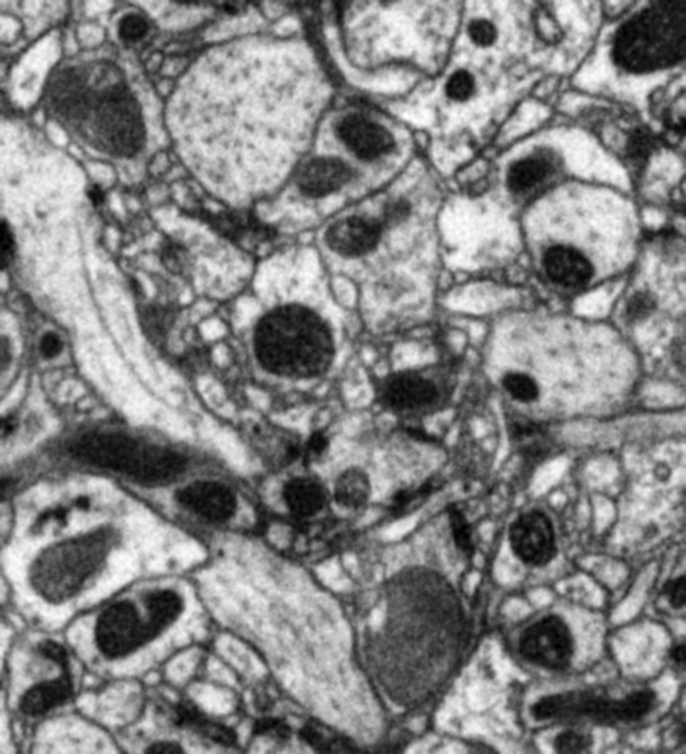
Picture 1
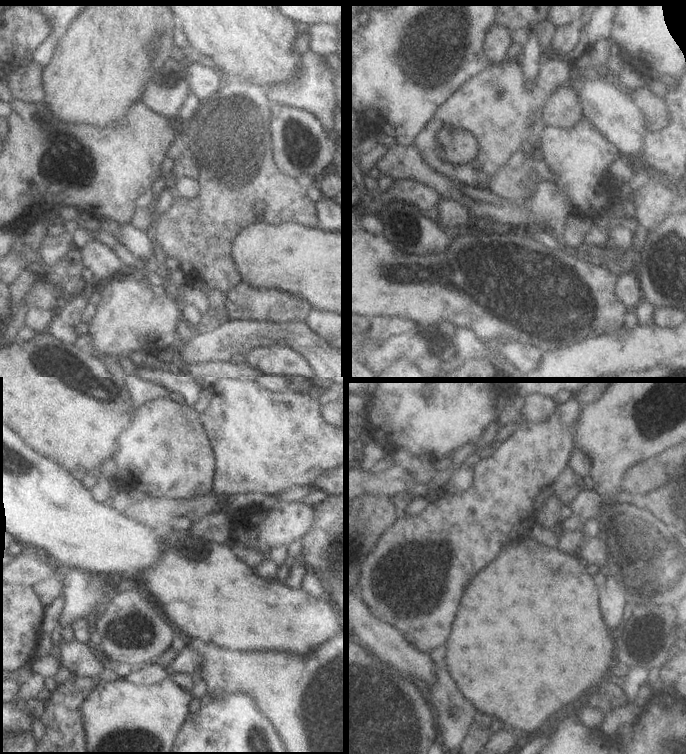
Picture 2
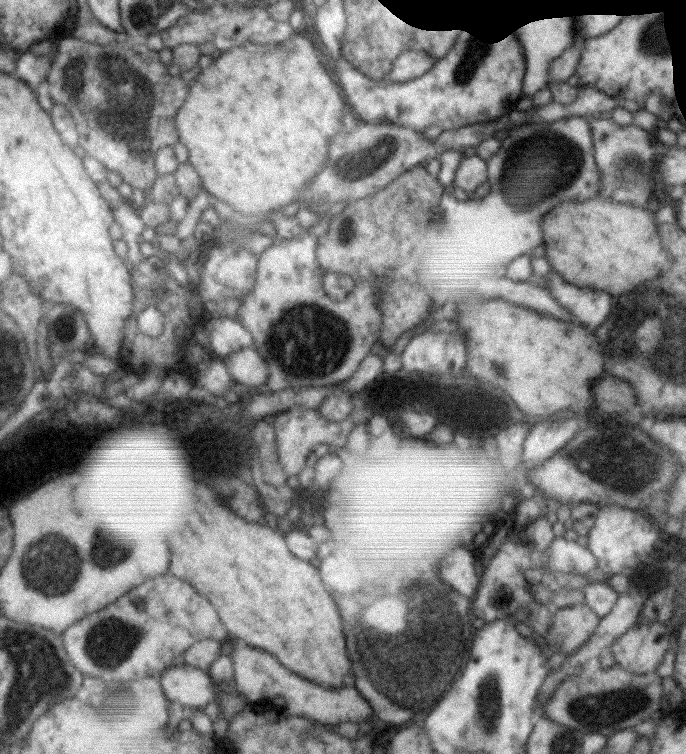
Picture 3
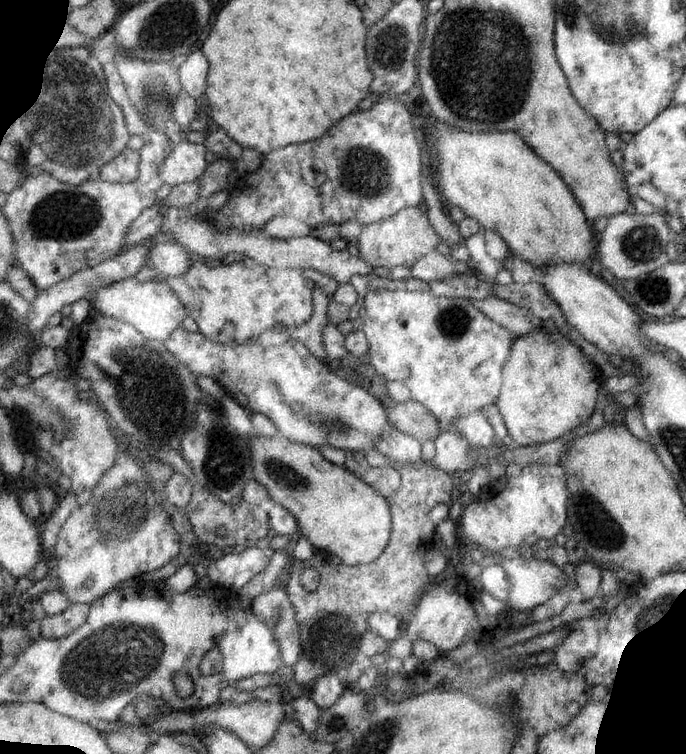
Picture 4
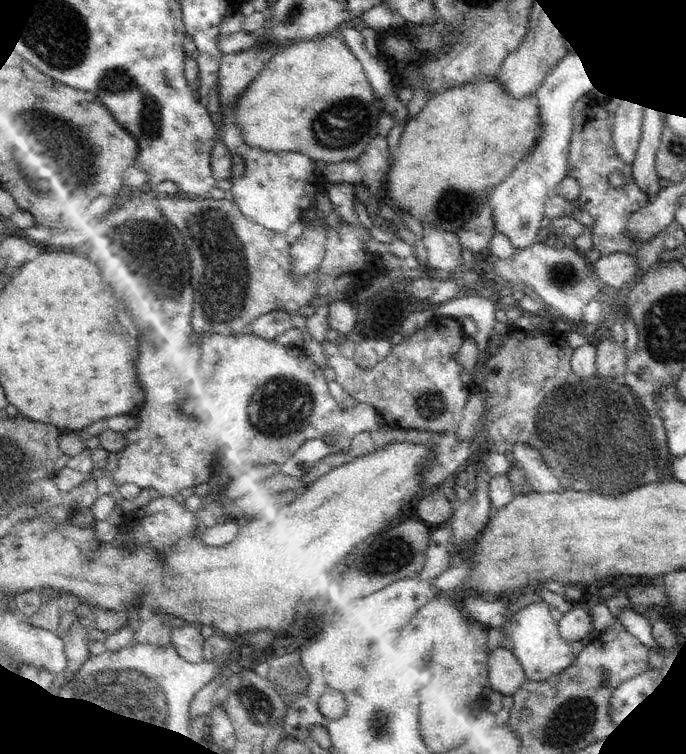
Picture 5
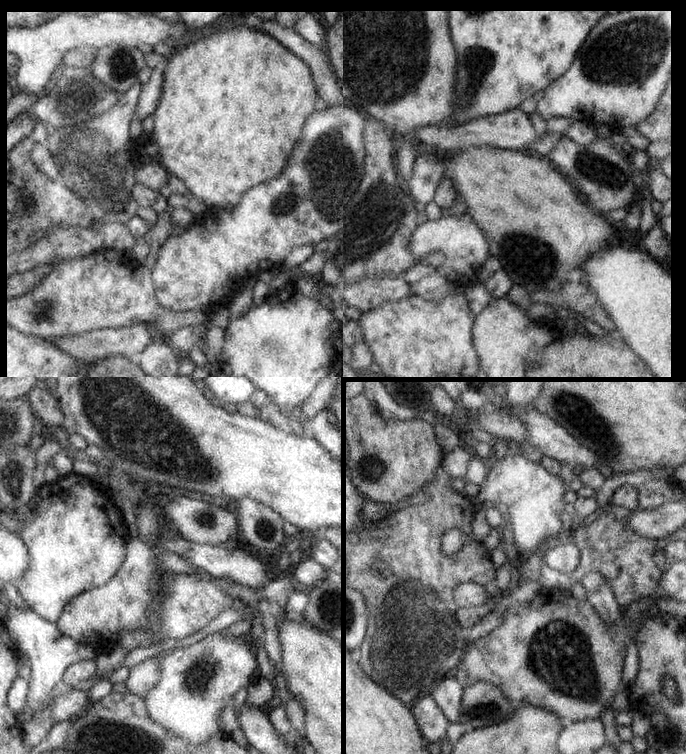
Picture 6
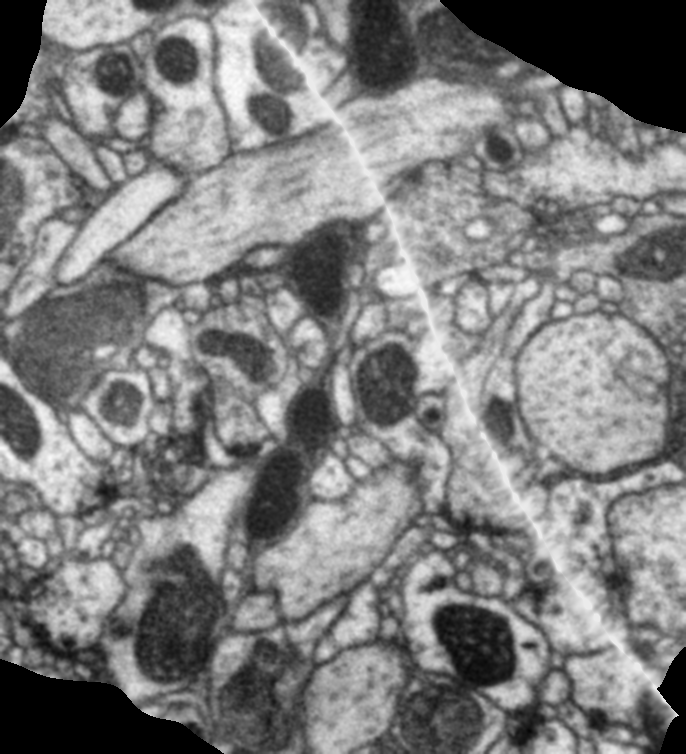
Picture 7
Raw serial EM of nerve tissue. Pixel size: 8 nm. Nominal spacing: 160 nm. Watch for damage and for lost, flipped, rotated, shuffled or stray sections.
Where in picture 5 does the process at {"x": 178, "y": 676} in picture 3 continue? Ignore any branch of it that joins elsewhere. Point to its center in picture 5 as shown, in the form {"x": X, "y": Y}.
{"x": 576, "y": 625}

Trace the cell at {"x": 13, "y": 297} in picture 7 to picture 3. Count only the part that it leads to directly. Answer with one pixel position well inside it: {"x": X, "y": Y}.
{"x": 259, "y": 678}

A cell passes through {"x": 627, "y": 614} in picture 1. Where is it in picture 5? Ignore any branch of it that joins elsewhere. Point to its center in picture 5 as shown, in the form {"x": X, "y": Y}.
{"x": 643, "y": 171}

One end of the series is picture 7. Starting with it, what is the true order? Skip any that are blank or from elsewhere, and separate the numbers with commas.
7, 3, 1, 5, 6, 2, 4

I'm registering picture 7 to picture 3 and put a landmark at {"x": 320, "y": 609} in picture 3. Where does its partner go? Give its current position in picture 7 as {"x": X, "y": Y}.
{"x": 138, "y": 281}

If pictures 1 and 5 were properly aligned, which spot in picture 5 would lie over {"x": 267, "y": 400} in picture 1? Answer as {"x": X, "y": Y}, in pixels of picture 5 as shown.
{"x": 321, "y": 448}

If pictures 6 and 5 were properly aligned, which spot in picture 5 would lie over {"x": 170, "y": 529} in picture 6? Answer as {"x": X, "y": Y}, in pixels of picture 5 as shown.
{"x": 387, "y": 594}

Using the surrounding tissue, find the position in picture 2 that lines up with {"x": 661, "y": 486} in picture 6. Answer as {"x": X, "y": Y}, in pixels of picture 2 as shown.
{"x": 10, "y": 340}

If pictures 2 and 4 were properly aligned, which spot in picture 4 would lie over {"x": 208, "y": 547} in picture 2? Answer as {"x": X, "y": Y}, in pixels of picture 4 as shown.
{"x": 543, "y": 283}

